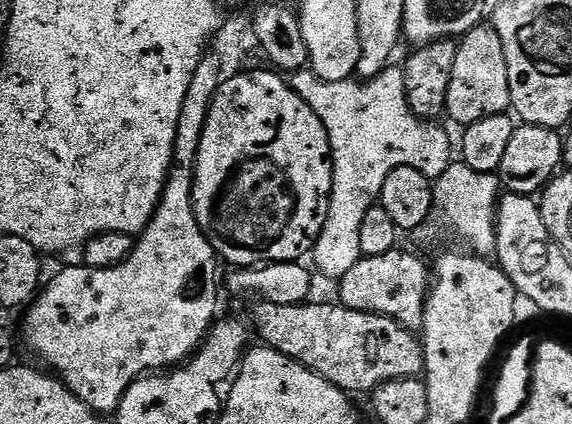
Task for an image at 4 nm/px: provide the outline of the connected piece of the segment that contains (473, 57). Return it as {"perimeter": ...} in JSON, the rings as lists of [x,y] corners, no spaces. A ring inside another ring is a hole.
{"perimeter":[[[486,21],[470,29],[466,35],[460,36],[455,53],[454,69],[447,88],[444,114],[453,118],[460,125],[468,125],[475,121],[483,121],[483,117],[504,115],[510,110],[511,89],[507,81],[507,57],[503,57],[503,41],[499,41],[499,33],[493,28],[492,22]]]}

